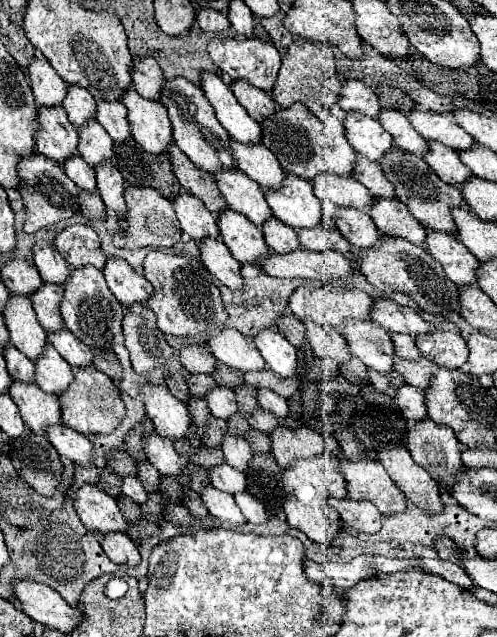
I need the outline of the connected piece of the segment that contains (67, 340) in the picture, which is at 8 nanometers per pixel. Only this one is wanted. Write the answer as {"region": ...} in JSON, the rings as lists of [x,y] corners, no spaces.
{"region":[[[62,328],[58,332],[48,332],[46,338],[72,368],[92,366],[90,348],[84,342],[80,342],[68,328]]]}

